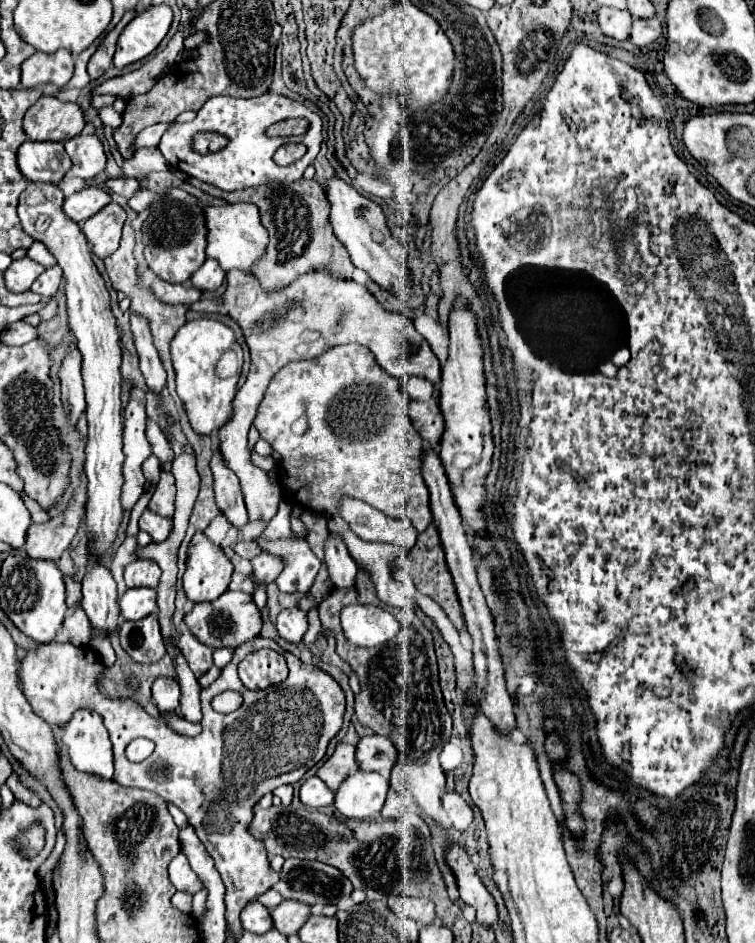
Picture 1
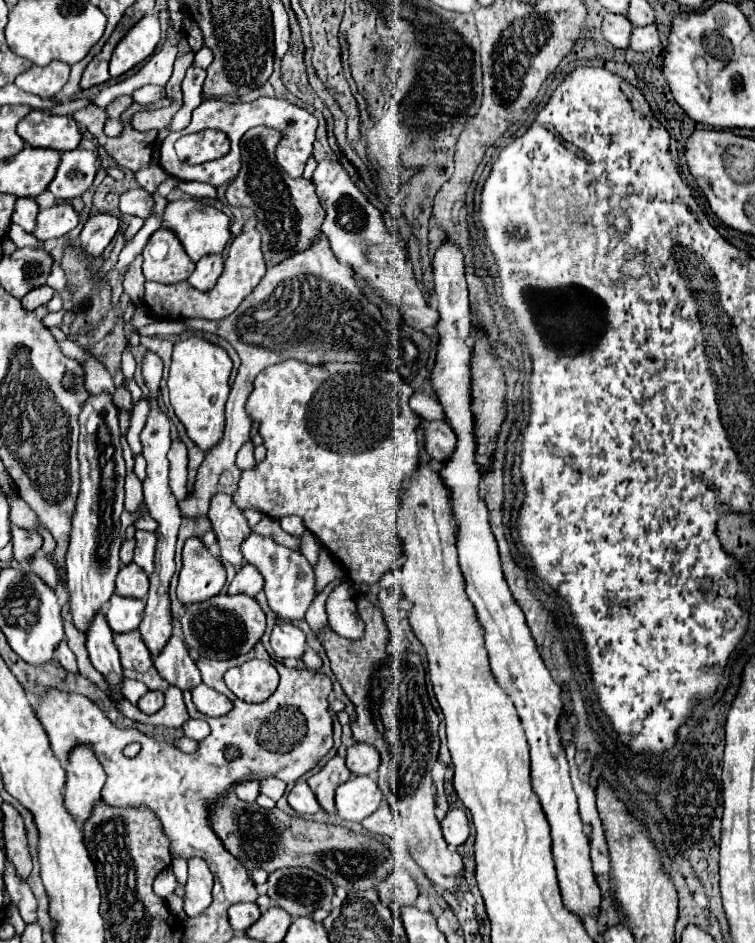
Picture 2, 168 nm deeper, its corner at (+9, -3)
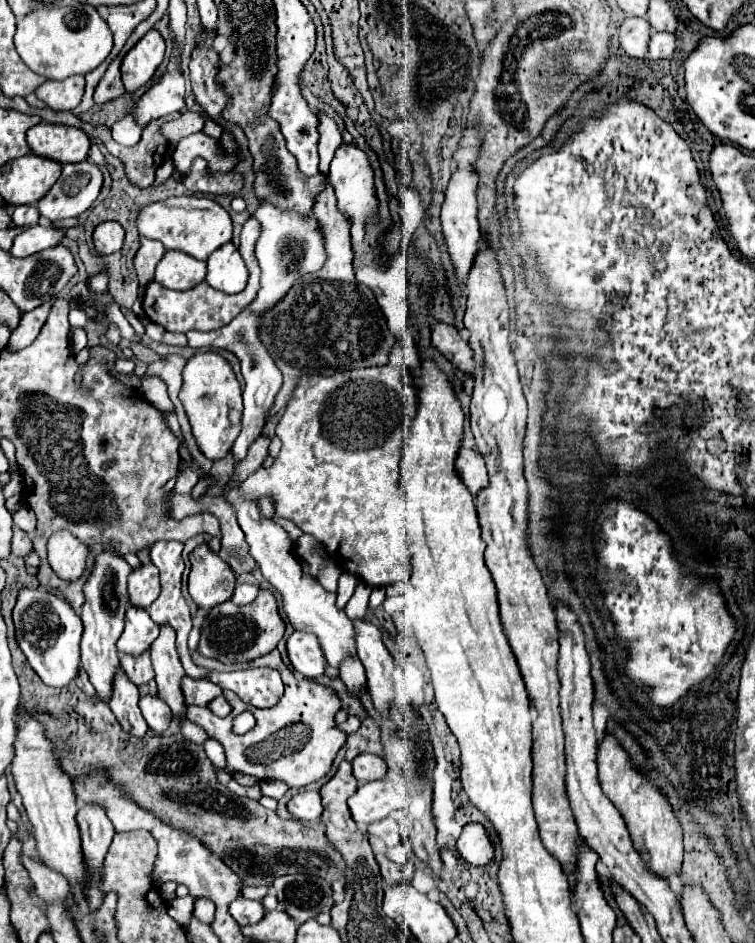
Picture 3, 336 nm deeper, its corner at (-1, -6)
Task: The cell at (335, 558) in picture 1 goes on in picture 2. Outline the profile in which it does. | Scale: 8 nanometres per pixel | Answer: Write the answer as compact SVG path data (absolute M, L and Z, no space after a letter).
M343 582L337 586L327 600L327 616L331 630L347 640L359 640L363 636L363 624L355 606L355 592Z

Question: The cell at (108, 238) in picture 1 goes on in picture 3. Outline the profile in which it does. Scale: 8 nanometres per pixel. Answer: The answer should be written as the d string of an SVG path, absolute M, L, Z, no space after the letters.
M105 221L95 227L93 243L99 255L111 255L123 247L125 229L117 221Z

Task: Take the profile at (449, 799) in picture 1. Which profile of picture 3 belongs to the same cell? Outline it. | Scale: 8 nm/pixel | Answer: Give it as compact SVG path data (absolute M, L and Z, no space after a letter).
M467 823L457 839L459 855L471 865L487 865L493 859L493 847L487 831L479 823Z

